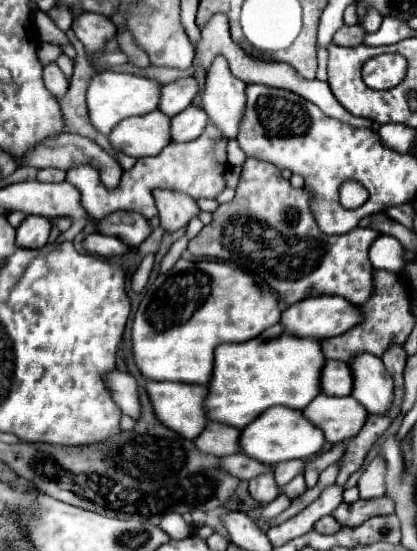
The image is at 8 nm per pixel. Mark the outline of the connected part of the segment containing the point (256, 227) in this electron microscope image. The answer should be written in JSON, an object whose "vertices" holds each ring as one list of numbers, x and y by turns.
{"vertices":[[246,158,234,200,218,206,212,222,188,242,188,250,194,256,236,264,236,268,270,284,286,304,324,294,344,296,356,306,368,302,374,292,368,248,378,232,354,228,342,236,322,236,310,210,310,198,308,188,294,188,274,164]]}

